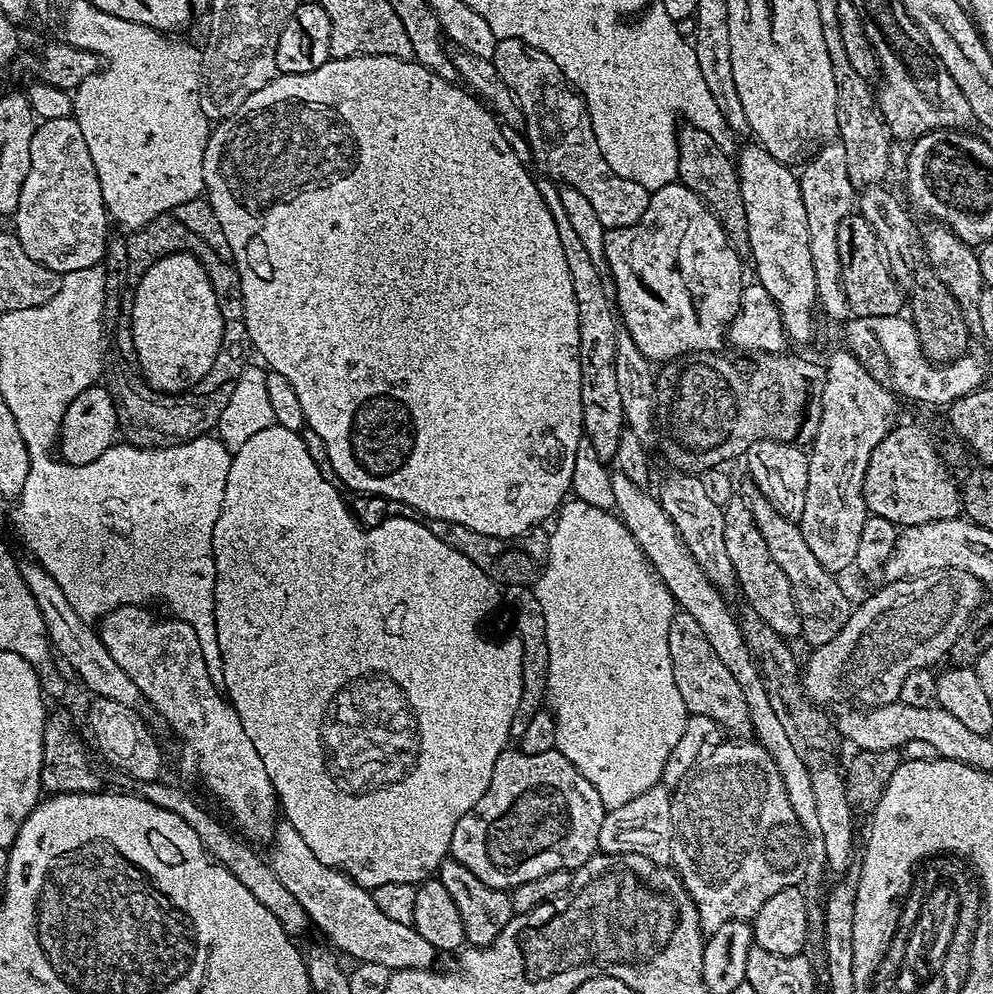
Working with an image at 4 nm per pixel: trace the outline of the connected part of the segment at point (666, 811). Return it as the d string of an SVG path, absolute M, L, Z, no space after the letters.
M657 786L646 790L626 806L605 811L602 830L598 830L599 851L610 856L638 854L642 858L650 858L655 864L667 865L672 859L671 805L669 789Z

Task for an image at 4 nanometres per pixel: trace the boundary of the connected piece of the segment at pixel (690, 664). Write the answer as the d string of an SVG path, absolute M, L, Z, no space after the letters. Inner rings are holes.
M673 611L670 622L670 662L674 666L674 682L678 686L678 694L682 694L682 702L686 710L693 716L710 718L721 729L740 732L749 727L746 698L742 698L742 686L726 670L726 665L714 654L714 646L706 642L706 634L702 634L702 626L689 612Z

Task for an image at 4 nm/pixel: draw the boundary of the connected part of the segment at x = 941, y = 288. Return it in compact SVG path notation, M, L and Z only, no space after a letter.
M927 266L917 267L914 282L908 300L910 319L918 334L922 352L932 364L943 366L949 364L968 351L968 335L970 329L961 312L961 307L946 286L939 281L934 270Z

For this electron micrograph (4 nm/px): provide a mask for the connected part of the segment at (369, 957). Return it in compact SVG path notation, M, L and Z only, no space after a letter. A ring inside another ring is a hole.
M287 822L281 823L274 837L276 849L270 855L270 863L274 874L278 874L278 882L298 898L309 921L317 924L328 935L331 947L337 953L353 956L356 962L378 962L378 966L386 966L393 970L401 968L427 968L438 959L438 953L426 938L418 934L418 930L410 924L393 922L386 918L378 906L374 906L371 891L356 884L349 876L318 862L314 858L314 850L302 842L302 834L294 830Z

